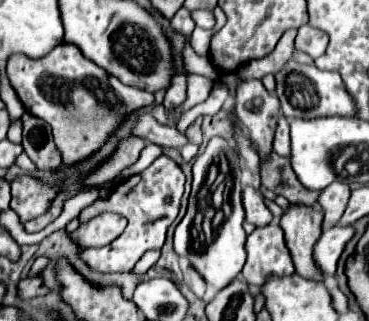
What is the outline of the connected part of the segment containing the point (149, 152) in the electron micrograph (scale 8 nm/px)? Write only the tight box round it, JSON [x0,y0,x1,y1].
[113,143,164,180]

